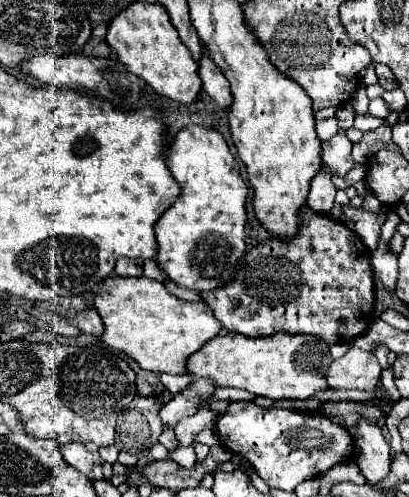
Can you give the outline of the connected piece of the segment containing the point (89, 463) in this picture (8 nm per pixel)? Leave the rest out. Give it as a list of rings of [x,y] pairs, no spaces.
[[[63,444],[61,446],[61,452],[67,460],[67,464],[71,464],[75,470],[83,472],[89,480],[99,480],[103,478],[103,472],[101,472],[101,458],[97,452],[89,452],[83,444]]]

